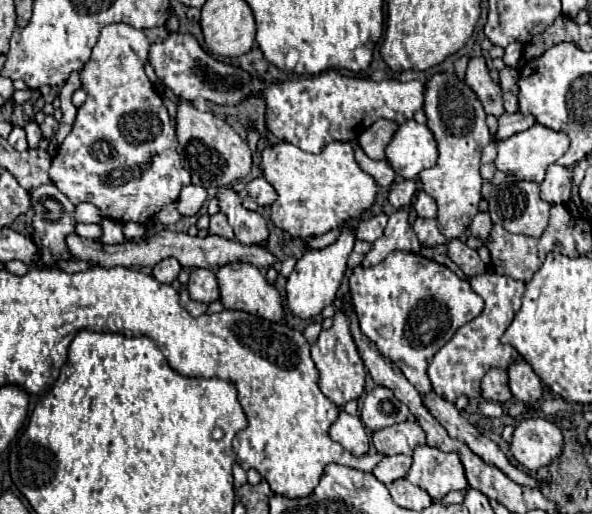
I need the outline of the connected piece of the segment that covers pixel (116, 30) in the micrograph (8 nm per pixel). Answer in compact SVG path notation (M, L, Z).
M113 23L101 31L89 63L81 71L81 87L83 91L87 91L87 99L77 109L73 131L59 145L59 151L53 157L49 169L49 179L57 185L59 191L69 197L73 205L79 205L83 201L93 203L103 217L119 223L145 223L147 219L153 219L165 205L177 201L185 185L191 185L191 175L181 167L181 159L177 153L175 125L171 123L171 117L159 93L153 89L149 77L143 71L149 45L153 41L163 41L165 37L165 27L133 29L125 23Z

